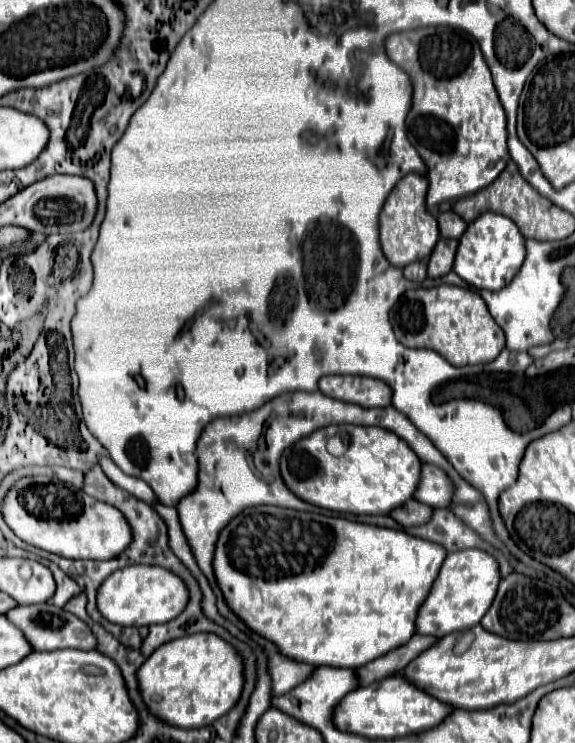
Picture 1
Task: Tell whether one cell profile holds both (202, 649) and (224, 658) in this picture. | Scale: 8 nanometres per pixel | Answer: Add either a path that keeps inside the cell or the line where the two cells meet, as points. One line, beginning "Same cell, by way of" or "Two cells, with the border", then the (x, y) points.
Same cell, by way of (207, 659)

